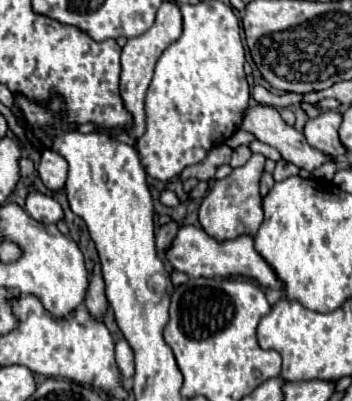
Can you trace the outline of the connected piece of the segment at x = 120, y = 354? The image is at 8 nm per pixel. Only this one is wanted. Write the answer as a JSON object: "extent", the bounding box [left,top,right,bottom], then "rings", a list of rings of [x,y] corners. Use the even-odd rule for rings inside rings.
{"extent":[115,338,135,380],"rings":[[[121,338],[121,340],[115,344],[115,360],[117,360],[117,366],[119,366],[119,372],[121,372],[123,380],[133,378],[133,374],[135,374],[133,350],[131,350],[131,346],[127,344],[125,338]]]}

